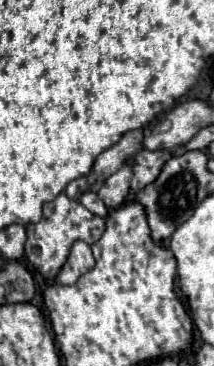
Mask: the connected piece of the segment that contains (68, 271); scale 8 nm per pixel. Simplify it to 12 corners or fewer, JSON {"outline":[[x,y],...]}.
{"outline":[[78,240],[56,280],[74,284],[94,268],[92,250]]}

